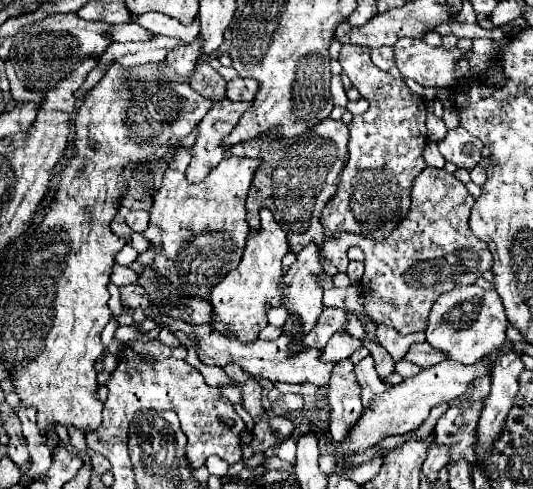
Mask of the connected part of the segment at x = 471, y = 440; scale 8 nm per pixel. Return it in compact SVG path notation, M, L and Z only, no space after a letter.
M461 401L449 407L435 425L437 443L451 447L451 461L461 457L475 463L475 429L481 413L481 401Z

